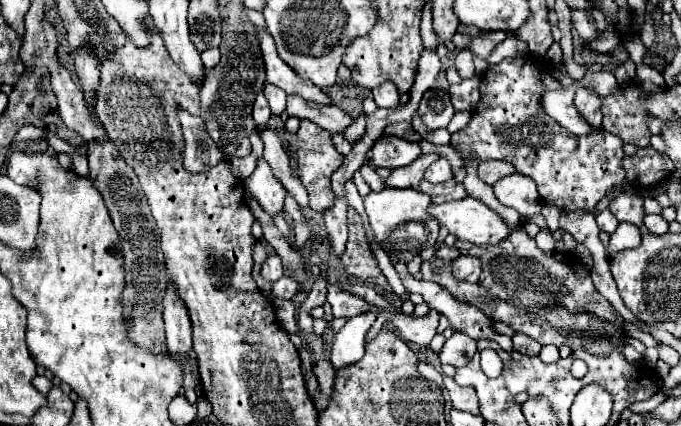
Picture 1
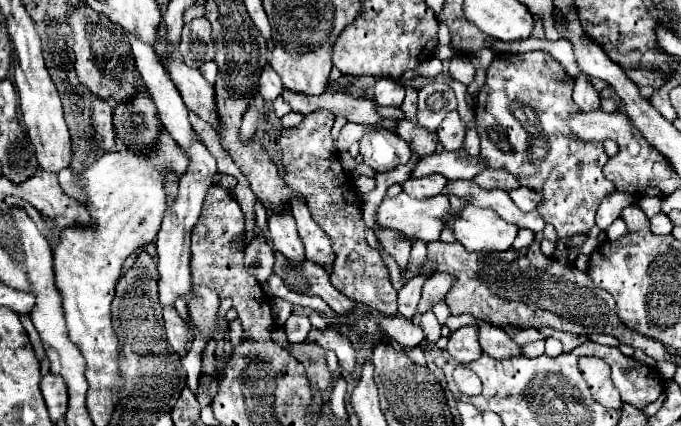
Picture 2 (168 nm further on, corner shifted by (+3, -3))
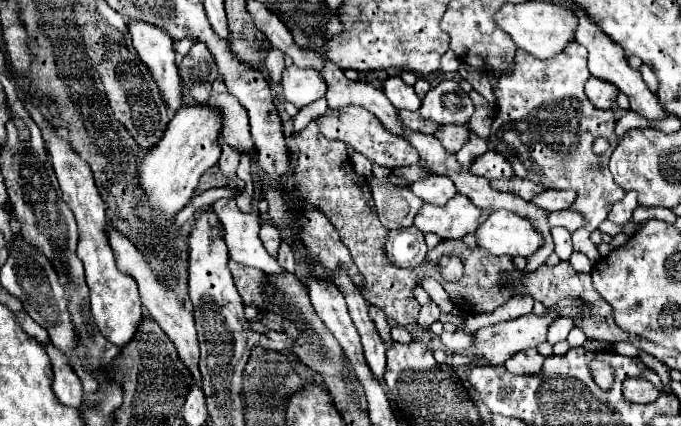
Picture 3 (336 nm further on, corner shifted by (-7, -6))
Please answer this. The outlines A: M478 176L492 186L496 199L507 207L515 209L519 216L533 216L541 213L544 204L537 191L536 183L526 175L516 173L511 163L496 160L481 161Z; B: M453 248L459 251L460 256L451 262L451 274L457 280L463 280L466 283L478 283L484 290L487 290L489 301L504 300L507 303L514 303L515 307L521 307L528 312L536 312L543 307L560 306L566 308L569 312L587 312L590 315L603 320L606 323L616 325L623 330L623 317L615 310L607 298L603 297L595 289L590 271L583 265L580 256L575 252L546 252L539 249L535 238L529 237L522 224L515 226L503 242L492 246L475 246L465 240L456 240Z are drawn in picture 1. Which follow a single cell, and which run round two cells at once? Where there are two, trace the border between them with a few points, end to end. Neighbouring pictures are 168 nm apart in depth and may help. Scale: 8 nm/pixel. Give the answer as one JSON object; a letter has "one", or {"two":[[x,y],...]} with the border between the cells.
{"A":{"two":[[515,173],[508,174],[491,185]]},"B":{"two":[[460,255],[474,255],[480,261],[481,269],[478,282]]}}

